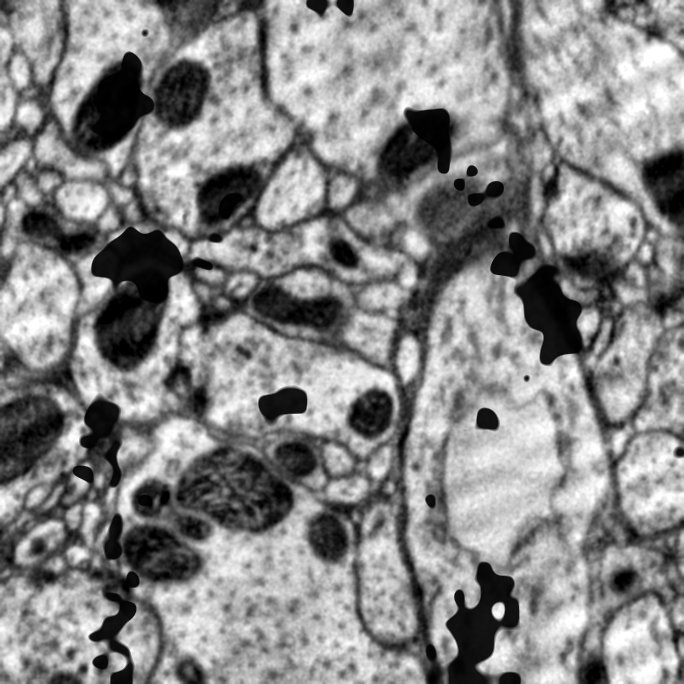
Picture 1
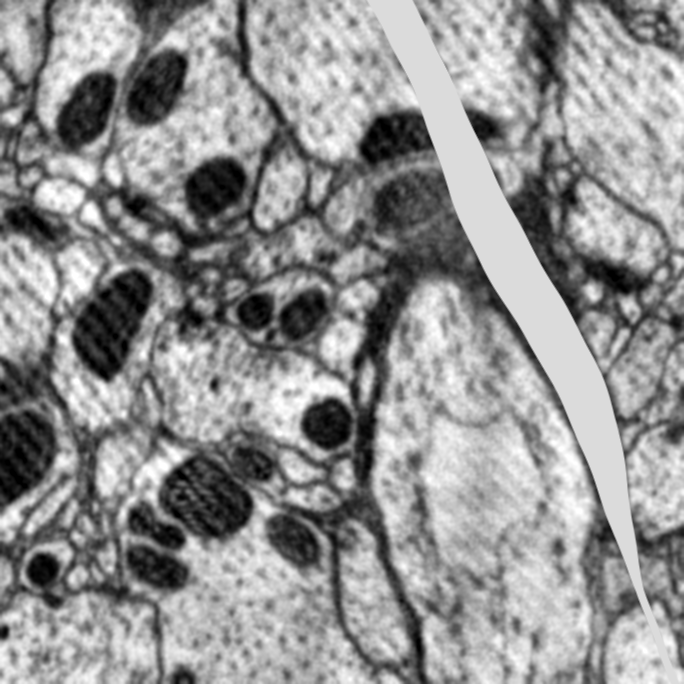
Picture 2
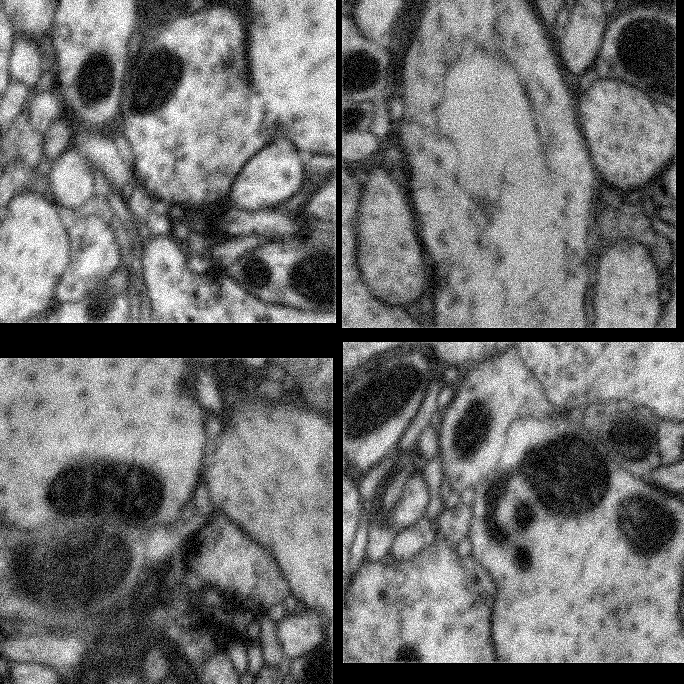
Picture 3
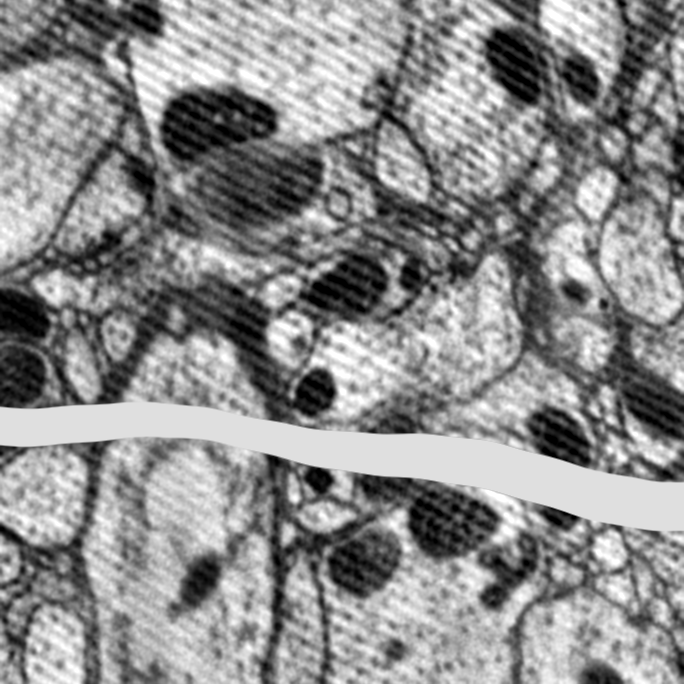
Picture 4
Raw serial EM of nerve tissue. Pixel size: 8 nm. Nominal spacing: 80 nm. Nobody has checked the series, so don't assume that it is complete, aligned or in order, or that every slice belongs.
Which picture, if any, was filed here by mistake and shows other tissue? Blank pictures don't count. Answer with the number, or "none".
none

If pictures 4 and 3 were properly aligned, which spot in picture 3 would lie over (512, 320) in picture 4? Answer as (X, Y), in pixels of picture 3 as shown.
(156, 317)

